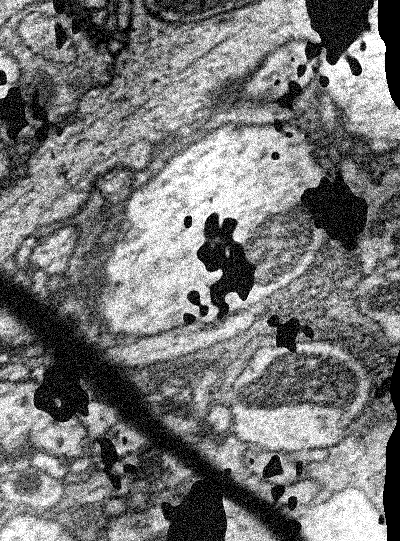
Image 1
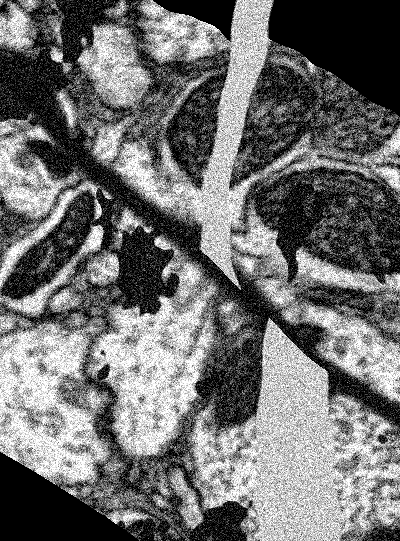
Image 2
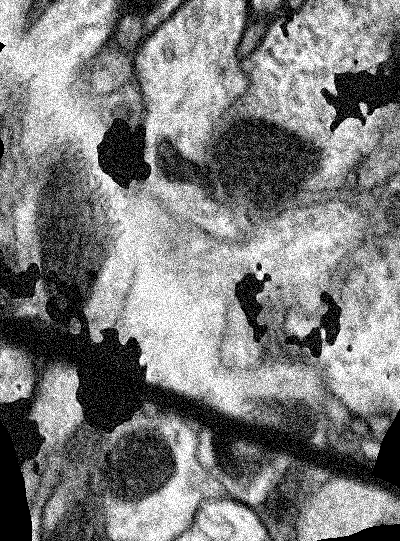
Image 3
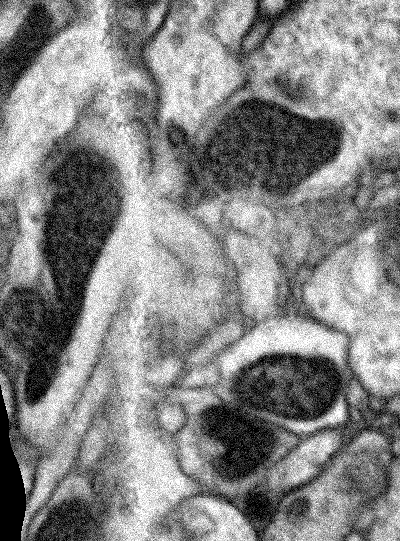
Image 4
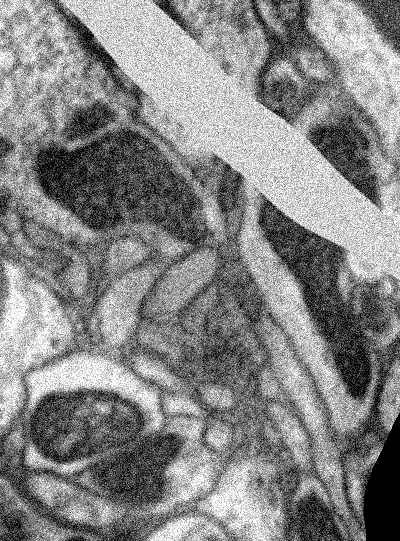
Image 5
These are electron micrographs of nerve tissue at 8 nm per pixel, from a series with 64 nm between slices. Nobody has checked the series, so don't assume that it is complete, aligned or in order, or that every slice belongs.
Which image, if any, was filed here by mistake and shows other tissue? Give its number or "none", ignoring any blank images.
1

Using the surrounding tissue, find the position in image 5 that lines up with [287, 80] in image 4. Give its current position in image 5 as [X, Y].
[94, 113]

